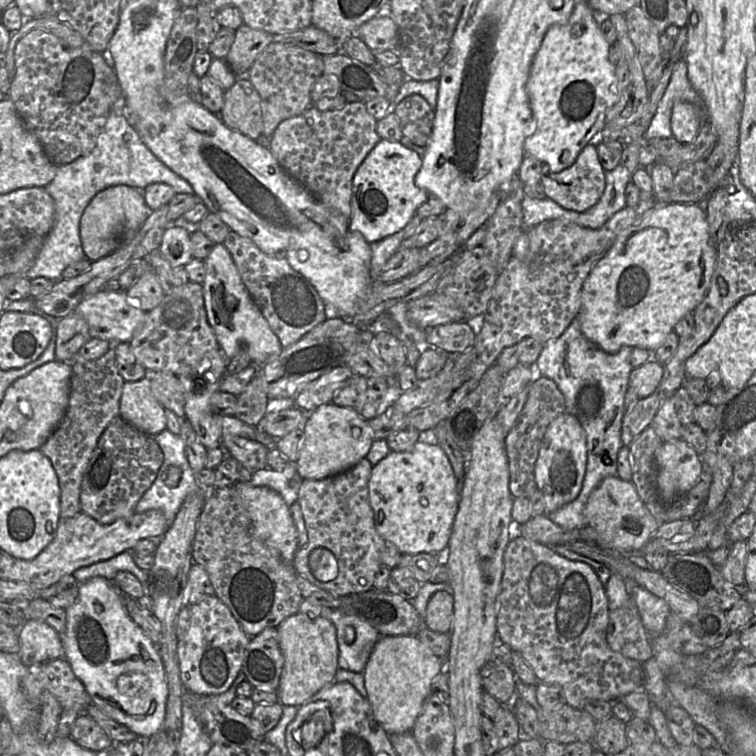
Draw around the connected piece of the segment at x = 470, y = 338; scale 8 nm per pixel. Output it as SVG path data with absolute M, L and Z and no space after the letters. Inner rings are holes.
M465 321L450 322L426 330L426 341L448 354L460 354L474 346L476 336L471 326Z

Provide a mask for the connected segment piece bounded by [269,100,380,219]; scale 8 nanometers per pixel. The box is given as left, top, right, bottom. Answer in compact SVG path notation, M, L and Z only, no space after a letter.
M347 102L342 108L331 111L319 111L312 104L308 109L298 116L283 120L275 129L269 141L269 149L278 161L279 165L297 182L304 186L319 202L334 212L340 213L350 219L351 215L351 195L353 177L360 164L364 161L369 152L380 140L376 131L377 120L367 111L365 102Z

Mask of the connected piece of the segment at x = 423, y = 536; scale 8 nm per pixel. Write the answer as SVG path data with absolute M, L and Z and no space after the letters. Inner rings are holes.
M418 440L409 451L391 451L372 467L368 488L375 527L385 541L395 545L402 554L441 554L447 550L460 502L459 480L446 453L438 444Z

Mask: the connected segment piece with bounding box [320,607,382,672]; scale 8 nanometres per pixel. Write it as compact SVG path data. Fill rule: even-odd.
M322 607L320 616L330 620L336 627L338 668L363 672L375 644L382 637L379 631L364 618L347 615L339 608ZM348 626L355 630L355 638L351 643L345 640Z

